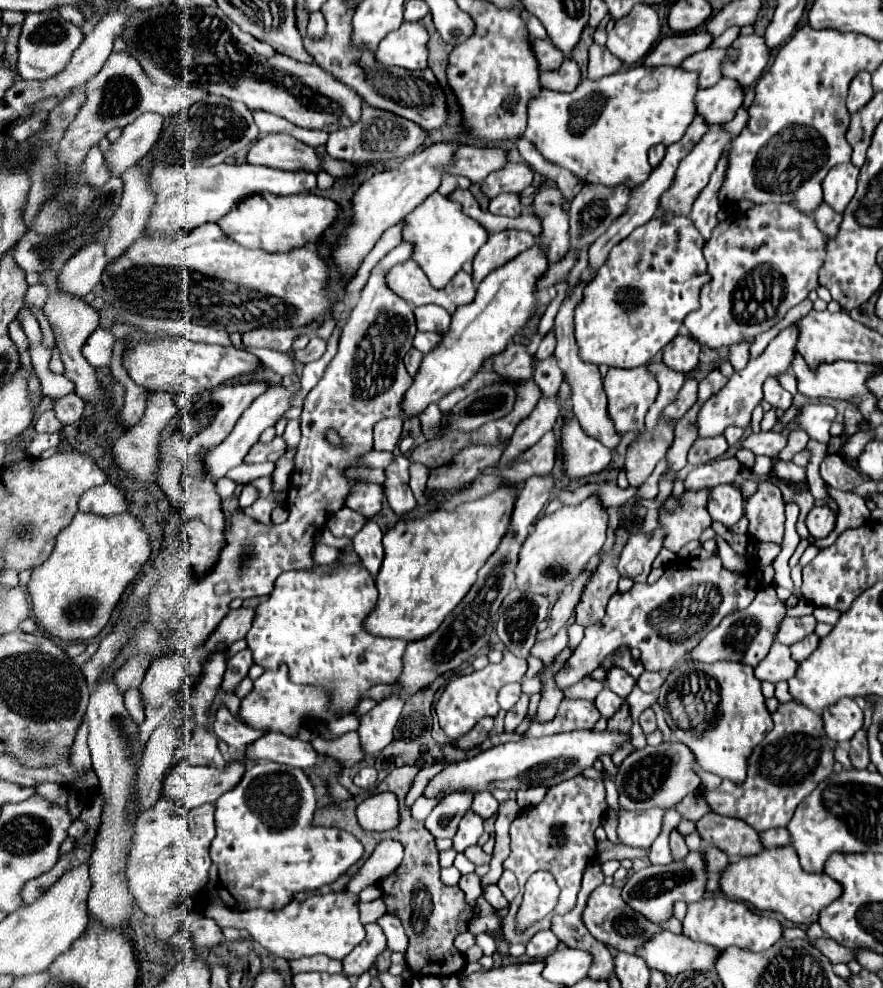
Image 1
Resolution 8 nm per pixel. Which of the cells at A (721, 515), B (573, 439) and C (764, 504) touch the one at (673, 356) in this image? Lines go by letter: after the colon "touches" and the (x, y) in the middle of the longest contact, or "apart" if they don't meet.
A: apart
B: apart
C: apart

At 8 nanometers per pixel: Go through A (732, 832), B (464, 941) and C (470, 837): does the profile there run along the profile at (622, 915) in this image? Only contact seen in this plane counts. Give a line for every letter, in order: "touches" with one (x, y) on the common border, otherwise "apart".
A: apart
B: apart
C: apart

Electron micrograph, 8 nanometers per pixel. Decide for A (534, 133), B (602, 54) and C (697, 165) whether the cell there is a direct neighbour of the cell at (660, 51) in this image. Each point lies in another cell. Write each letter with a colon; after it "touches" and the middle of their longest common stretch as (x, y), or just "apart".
A: touches (658, 65)
B: apart
C: apart

